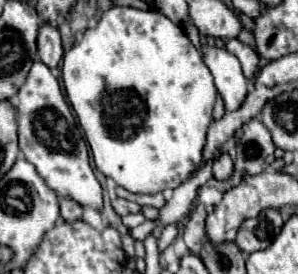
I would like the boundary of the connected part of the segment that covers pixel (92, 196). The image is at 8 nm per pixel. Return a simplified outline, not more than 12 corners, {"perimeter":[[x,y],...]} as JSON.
{"perimeter":[[34,63],[16,95],[18,145],[58,197],[102,209],[58,79]]}

